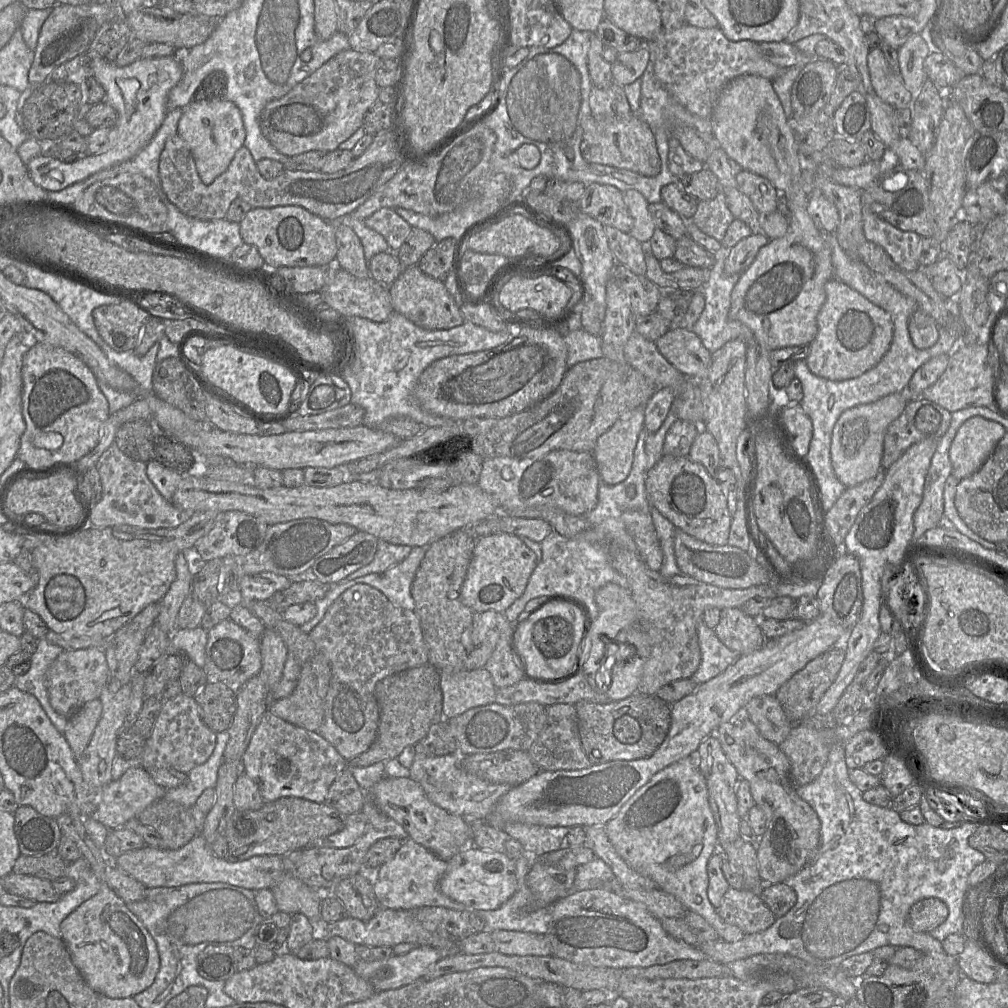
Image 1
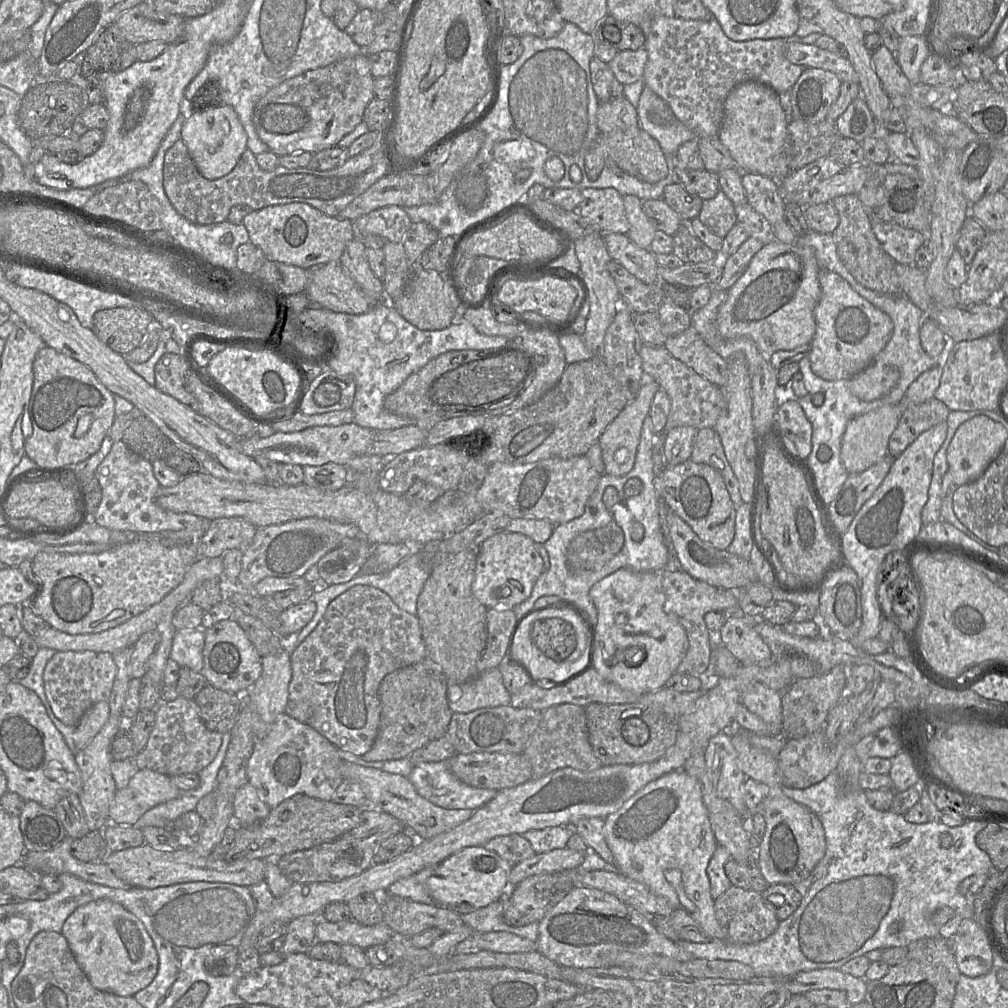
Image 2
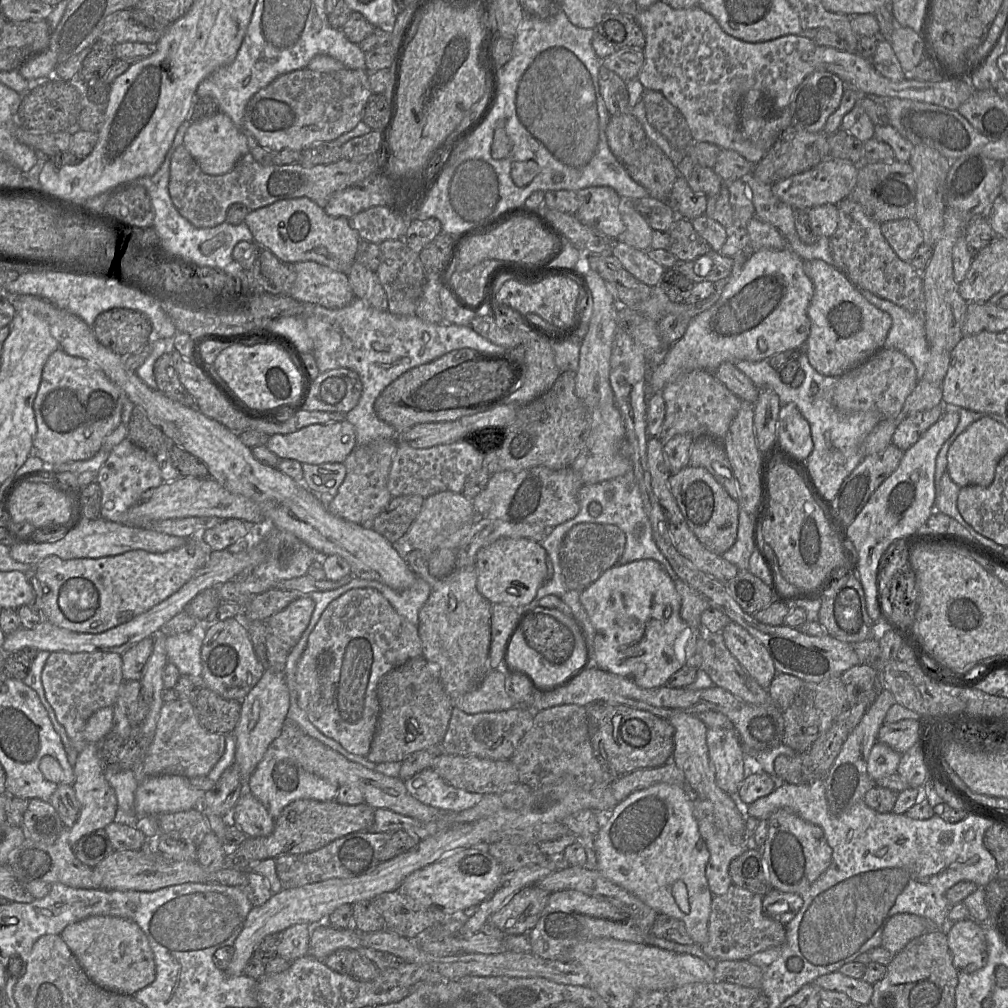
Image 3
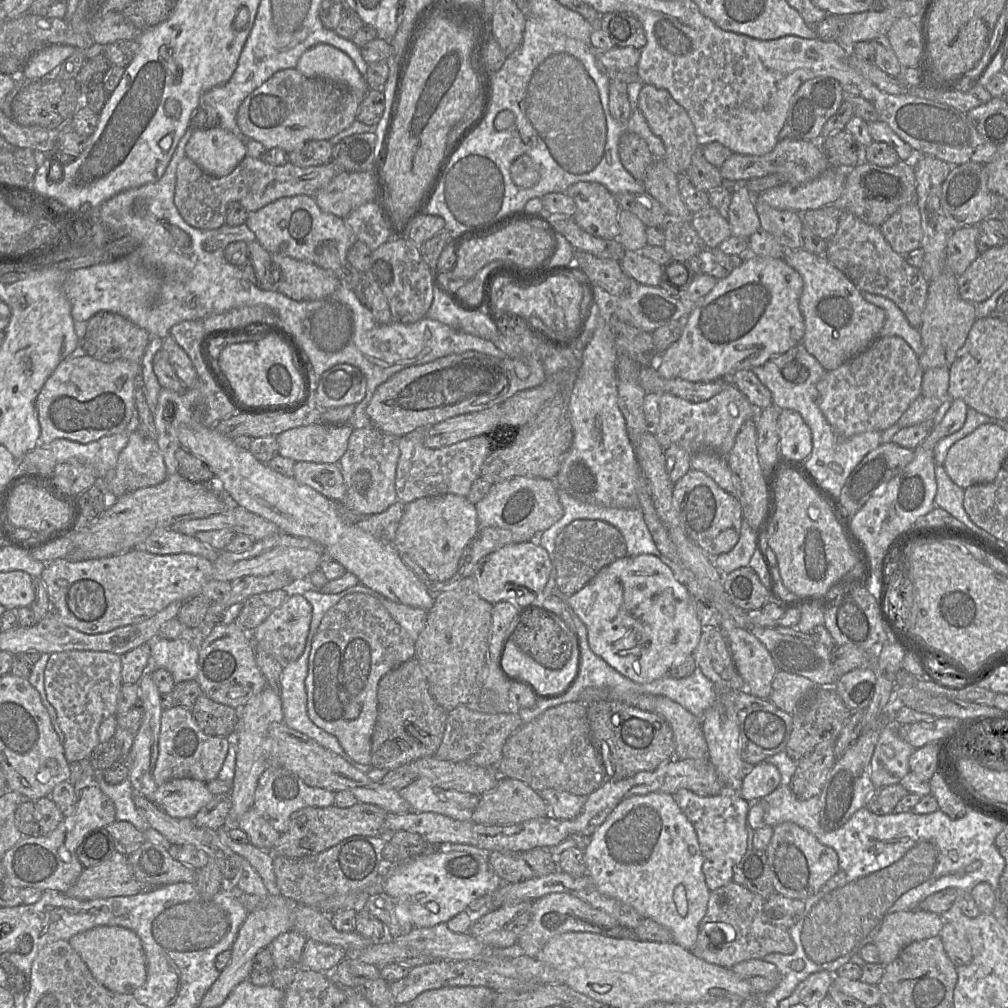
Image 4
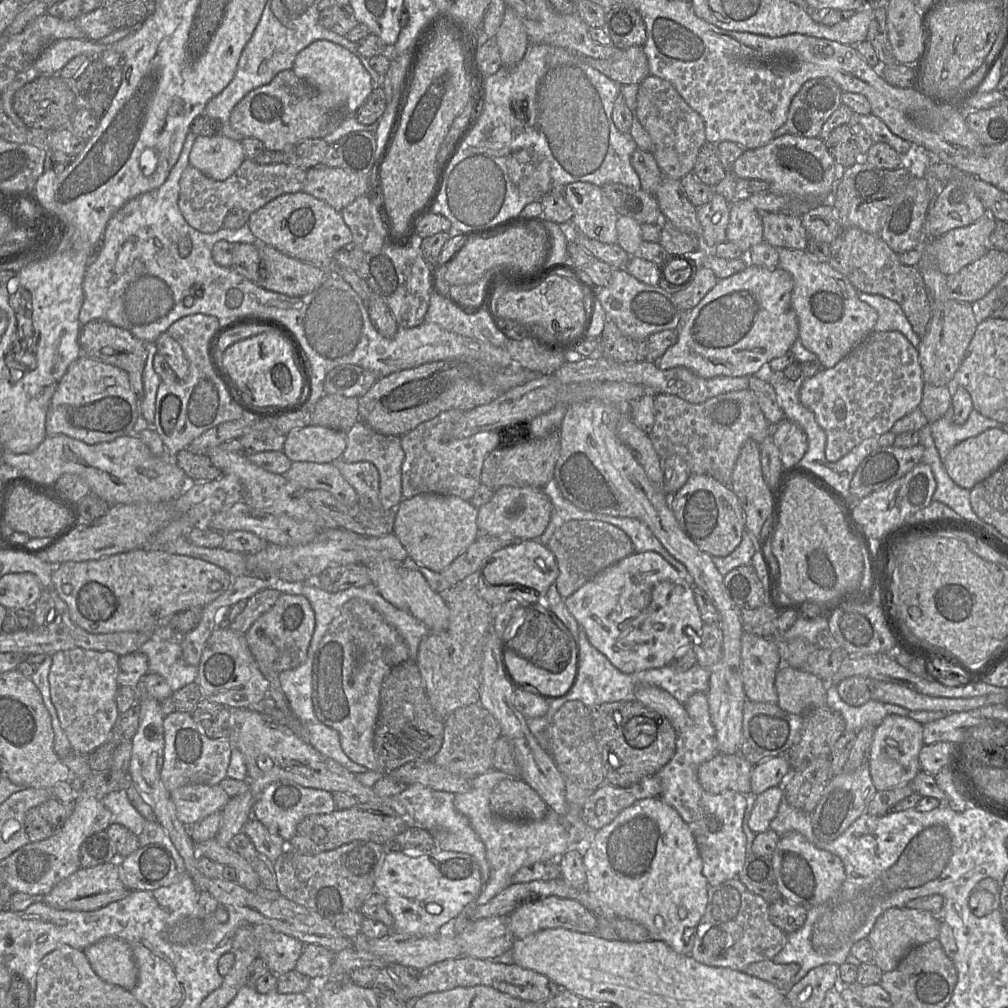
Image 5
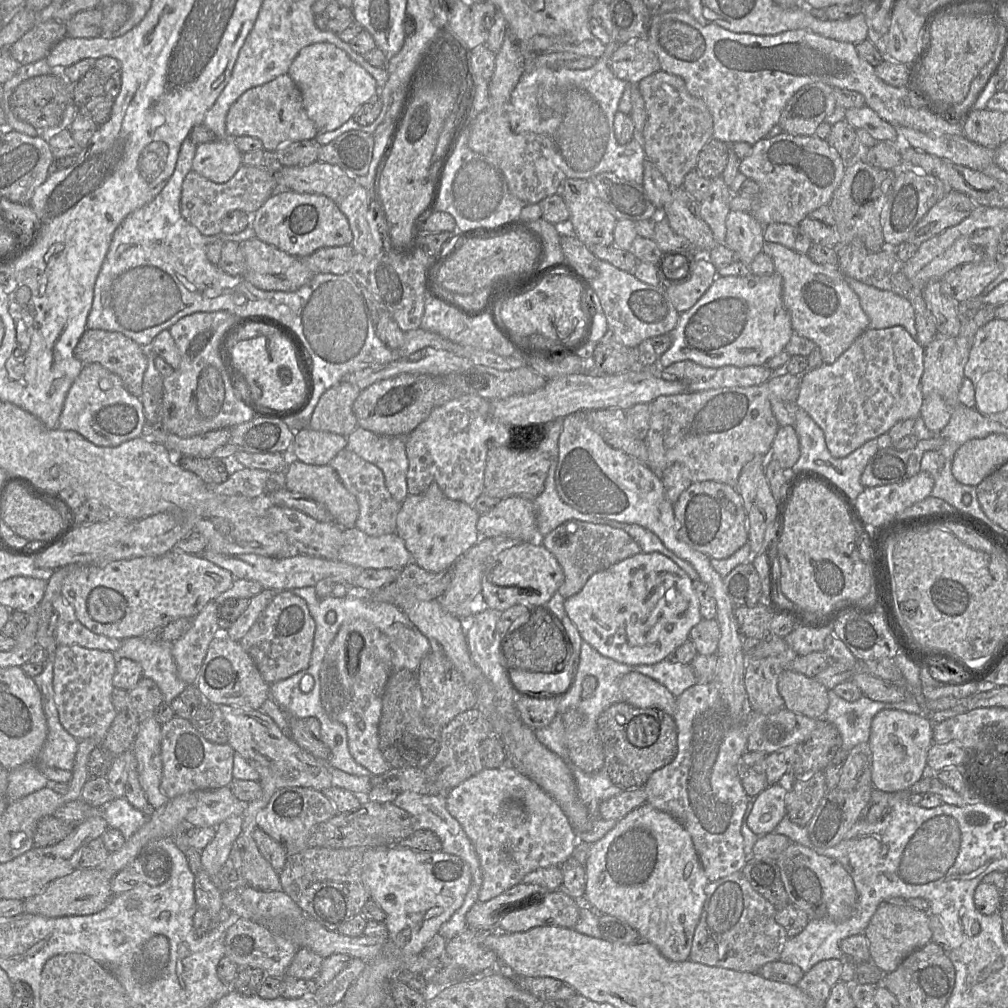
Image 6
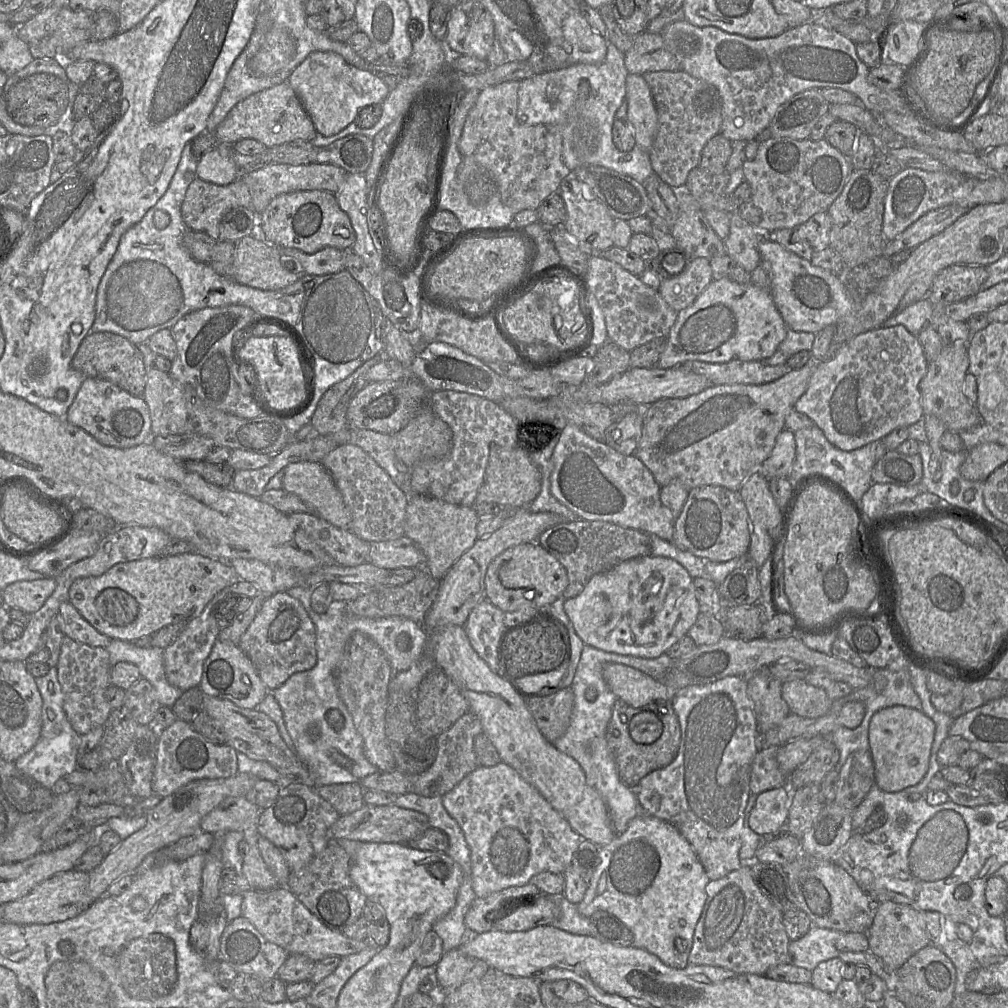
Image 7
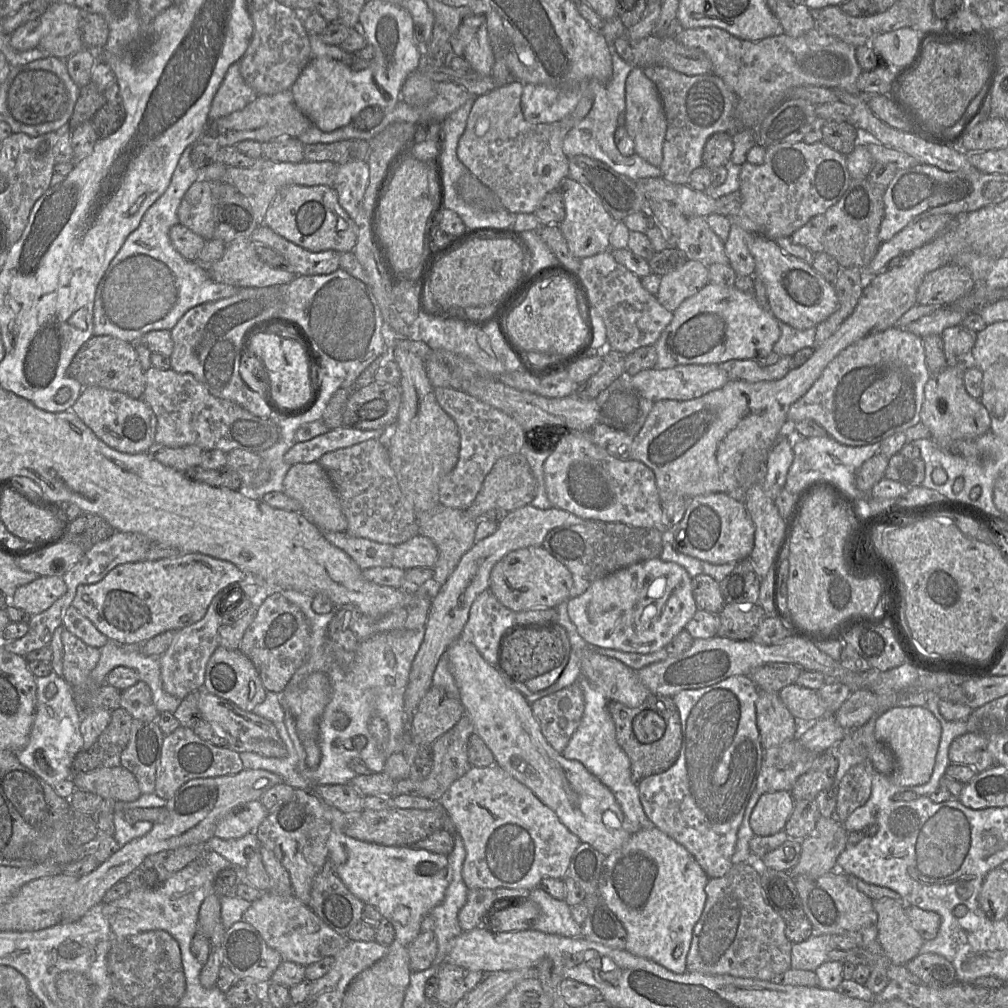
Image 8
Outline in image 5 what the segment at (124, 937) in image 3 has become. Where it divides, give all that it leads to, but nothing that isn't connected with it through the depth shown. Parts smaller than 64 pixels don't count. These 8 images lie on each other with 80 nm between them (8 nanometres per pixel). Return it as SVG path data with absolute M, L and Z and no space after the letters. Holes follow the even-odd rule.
M114 937L104 938L84 950L94 972L105 982L131 991L138 981L138 968L131 946Z

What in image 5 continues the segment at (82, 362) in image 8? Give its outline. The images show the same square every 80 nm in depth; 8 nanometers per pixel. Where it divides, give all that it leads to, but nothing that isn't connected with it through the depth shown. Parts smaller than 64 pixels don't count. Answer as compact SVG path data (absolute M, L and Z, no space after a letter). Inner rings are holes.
M91 320L81 327L79 345L82 355L116 366L127 372L133 392L138 402L144 396L143 370L147 359L146 343L133 336L128 330L104 320Z

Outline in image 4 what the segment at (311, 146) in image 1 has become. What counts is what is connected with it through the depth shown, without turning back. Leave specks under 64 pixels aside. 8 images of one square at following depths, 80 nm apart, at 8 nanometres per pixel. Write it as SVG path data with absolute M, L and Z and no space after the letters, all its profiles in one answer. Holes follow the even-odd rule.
M296 68L283 69L248 95L240 105L236 121L241 132L262 143L266 149L281 148L287 153L311 140L329 140L347 129L356 120L363 99L355 97L347 88L325 78L307 77Z

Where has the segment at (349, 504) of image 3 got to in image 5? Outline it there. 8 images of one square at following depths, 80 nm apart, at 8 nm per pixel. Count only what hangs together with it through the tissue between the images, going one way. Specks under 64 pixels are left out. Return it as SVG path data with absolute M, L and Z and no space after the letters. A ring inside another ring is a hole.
M358 420L347 432L347 446L341 458L348 463L367 461L372 463L379 473L379 498L383 509L397 508L402 501L401 467L404 451L396 435L384 435L376 432L367 424Z

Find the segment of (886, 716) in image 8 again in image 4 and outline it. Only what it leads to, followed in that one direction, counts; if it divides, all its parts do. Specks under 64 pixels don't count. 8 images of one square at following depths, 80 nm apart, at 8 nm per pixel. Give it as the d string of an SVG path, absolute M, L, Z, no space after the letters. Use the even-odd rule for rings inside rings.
M889 721L881 730L870 761L870 779L876 788L899 783L909 772L909 759L916 750L899 735L903 724Z

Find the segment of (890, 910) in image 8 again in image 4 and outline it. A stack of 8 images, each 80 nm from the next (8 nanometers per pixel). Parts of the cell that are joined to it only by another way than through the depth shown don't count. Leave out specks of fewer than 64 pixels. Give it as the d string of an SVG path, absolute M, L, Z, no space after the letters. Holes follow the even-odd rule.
M921 909L887 915L873 941L878 948L881 964L888 965L914 941L940 935L943 925L940 914Z

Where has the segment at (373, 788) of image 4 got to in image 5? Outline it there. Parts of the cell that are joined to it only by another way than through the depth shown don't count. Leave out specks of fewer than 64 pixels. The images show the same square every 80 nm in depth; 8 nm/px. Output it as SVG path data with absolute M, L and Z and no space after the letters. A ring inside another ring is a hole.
M230 708L231 745L243 755L247 767L247 781L253 802L269 784L277 781L292 781L303 787L324 790L330 793L344 792L354 796L359 803L382 804L405 816L405 810L395 797L380 797L373 788L360 783L355 774L335 760L324 756L289 727L258 709Z

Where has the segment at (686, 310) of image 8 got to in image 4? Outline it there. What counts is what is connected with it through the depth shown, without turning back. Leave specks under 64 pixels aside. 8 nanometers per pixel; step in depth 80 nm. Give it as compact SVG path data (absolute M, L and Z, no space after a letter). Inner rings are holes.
M746 255L742 264L724 279L718 280L714 288L699 302L683 321L680 338L671 344L655 364L658 373L666 378L681 378L690 382L711 382L728 379L739 370L751 370L761 366L802 342L805 322L799 308L803 290L801 275L783 258Z

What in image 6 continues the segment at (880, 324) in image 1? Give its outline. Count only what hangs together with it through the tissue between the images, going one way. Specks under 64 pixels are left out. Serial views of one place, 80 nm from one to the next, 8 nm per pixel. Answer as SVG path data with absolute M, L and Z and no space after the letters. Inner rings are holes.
M765 240L762 251L772 258L775 272L783 279L783 303L791 316L794 332L812 340L819 348L824 363L833 364L868 329L869 318L863 311L858 296L850 288L838 267L817 264L807 254L798 253L782 244L765 242Z

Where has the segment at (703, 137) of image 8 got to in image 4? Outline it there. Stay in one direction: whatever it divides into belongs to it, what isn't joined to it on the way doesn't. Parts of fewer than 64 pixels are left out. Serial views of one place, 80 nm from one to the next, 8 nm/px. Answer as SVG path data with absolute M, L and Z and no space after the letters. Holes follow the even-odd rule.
M644 84L639 93L638 109L645 117L651 131L661 139L666 153L663 161L677 175L685 175L691 158L699 146L694 124L687 111L677 103L670 93L650 84Z

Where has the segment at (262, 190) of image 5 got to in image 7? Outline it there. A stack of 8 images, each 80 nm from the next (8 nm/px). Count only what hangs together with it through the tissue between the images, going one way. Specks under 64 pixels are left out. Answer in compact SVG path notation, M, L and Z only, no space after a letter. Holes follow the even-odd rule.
M196 177L189 185L181 204L181 215L188 230L203 232L219 240L219 224L224 213L233 207L252 208L252 198L241 178L226 185L217 185Z

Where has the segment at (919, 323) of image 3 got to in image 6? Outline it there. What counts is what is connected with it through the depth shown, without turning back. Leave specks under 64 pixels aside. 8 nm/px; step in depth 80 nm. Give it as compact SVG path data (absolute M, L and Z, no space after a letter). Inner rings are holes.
M845 278L850 288L858 296L860 305L869 318L868 329L902 326L917 341L914 309L907 299L856 279Z

